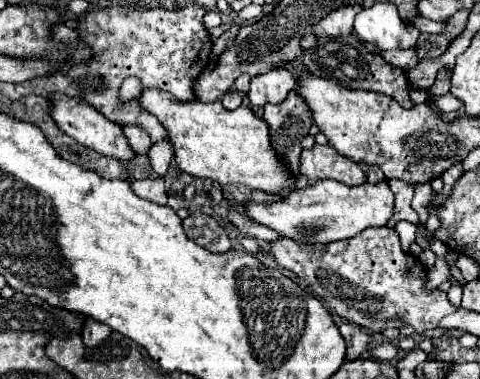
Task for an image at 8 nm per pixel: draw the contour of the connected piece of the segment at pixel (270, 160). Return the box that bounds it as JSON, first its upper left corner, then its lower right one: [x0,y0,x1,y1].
[141,89,297,193]

